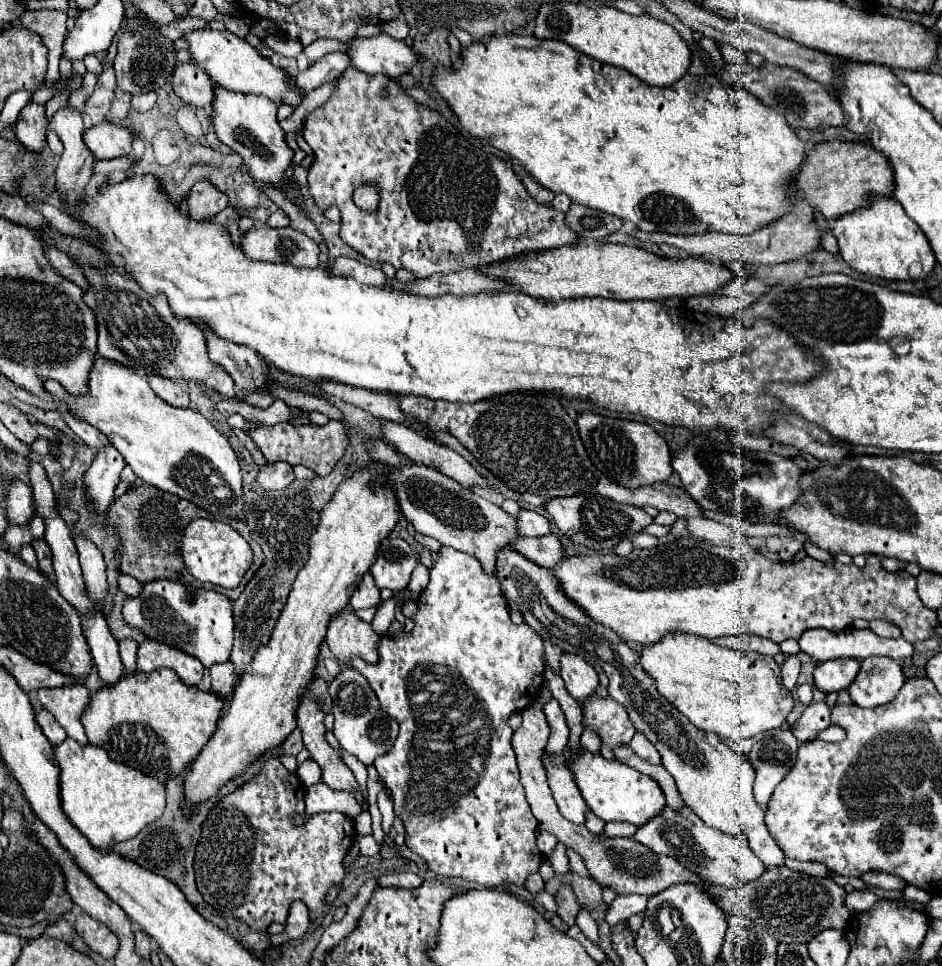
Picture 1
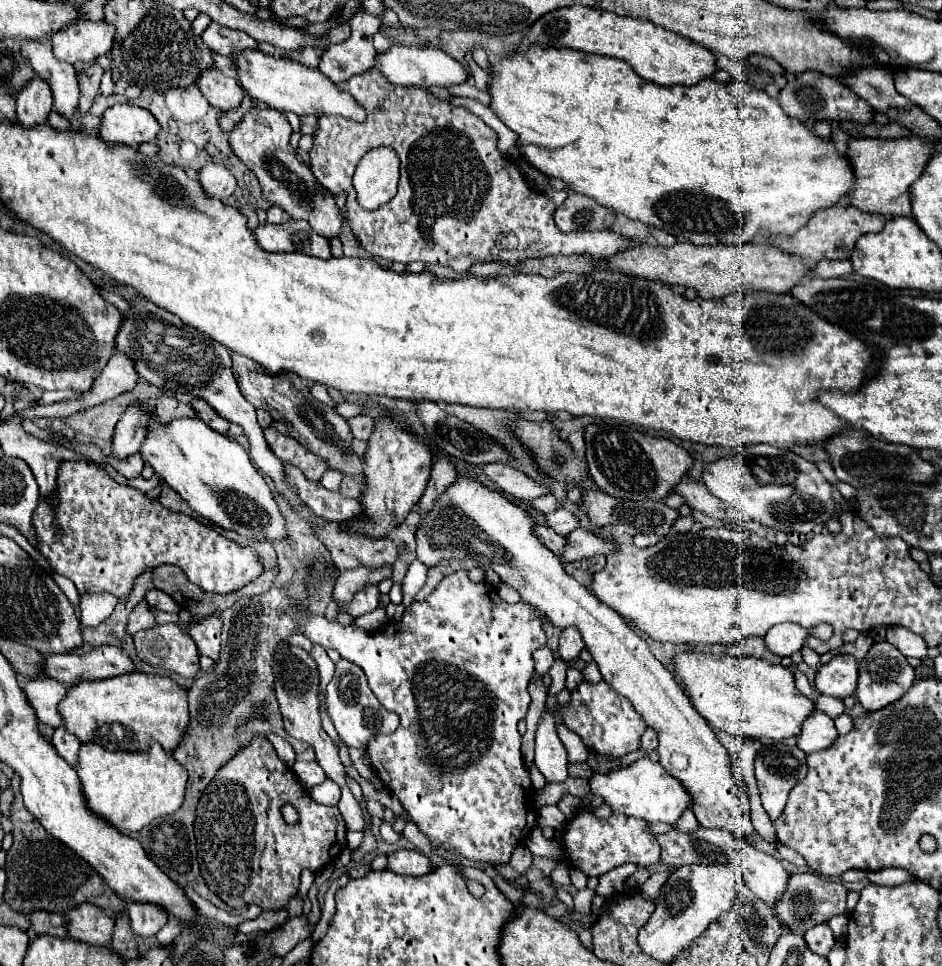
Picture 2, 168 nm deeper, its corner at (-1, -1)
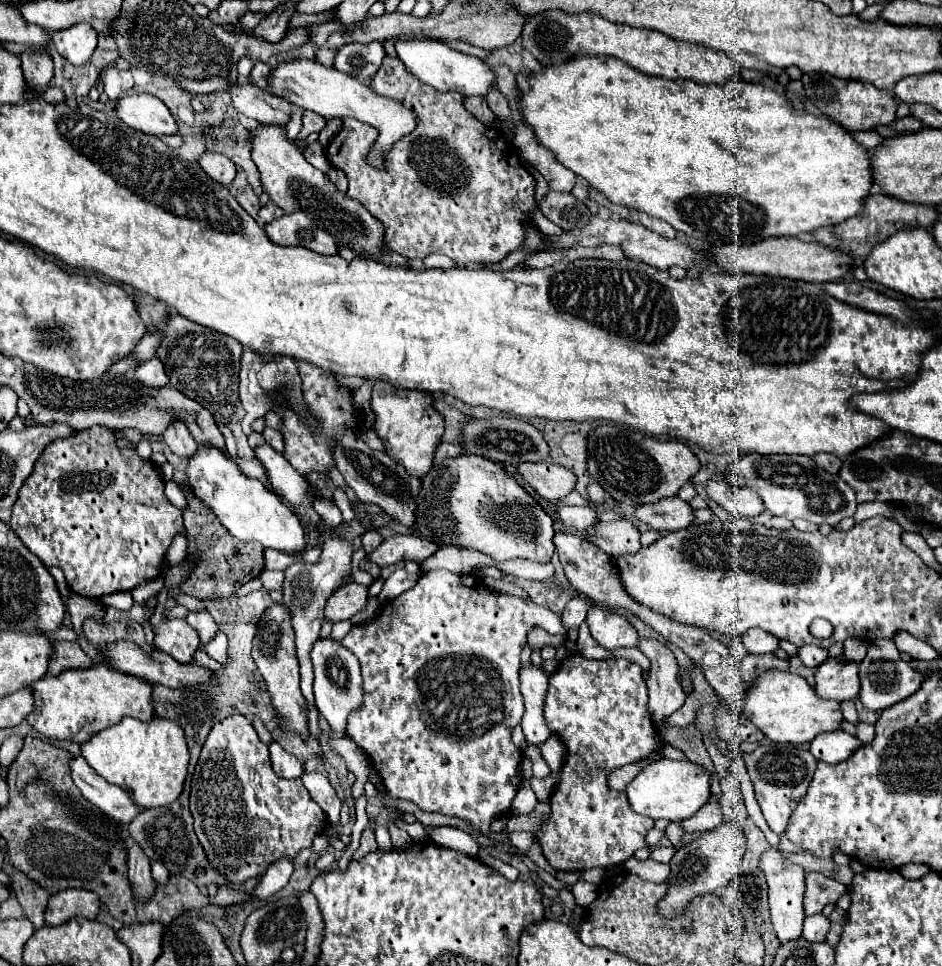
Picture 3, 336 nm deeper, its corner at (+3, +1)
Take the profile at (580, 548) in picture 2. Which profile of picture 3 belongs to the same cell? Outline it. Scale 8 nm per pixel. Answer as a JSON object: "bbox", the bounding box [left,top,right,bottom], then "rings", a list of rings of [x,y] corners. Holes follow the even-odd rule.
{"bbox":[590,518,640,558],"rings":[[[618,518],[612,522],[598,522],[590,530],[592,544],[596,544],[606,554],[618,558],[624,554],[636,554],[640,550],[640,530],[634,522]]]}

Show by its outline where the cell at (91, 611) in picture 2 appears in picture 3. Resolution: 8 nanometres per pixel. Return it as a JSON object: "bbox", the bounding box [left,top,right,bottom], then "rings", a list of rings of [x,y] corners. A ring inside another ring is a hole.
{"bbox":[102,592,134,610],"rings":[[[116,592],[116,594],[110,594],[110,596],[104,596],[102,602],[106,606],[116,606],[120,610],[130,610],[130,606],[134,604],[130,592]]]}

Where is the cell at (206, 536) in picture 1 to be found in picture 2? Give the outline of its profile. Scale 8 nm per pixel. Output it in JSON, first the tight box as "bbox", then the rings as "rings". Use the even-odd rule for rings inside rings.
{"bbox":[36,462,264,596],"rings":[[[62,462],[58,470],[58,506],[52,510],[44,500],[36,508],[36,536],[40,540],[40,552],[46,556],[50,566],[70,578],[78,592],[110,592],[114,596],[126,596],[132,590],[134,578],[144,568],[156,568],[162,564],[174,564],[184,568],[190,582],[198,584],[206,592],[228,594],[244,584],[256,580],[264,572],[262,556],[250,548],[236,544],[212,526],[190,518],[180,512],[170,512],[156,500],[148,500],[140,490],[116,484],[102,468],[86,462]]]}

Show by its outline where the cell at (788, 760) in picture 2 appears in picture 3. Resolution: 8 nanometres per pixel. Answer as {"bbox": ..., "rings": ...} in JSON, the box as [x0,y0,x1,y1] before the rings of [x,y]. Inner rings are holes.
{"bbox":[744,744,818,834],"rings":[[[762,744],[754,752],[744,754],[744,764],[754,782],[756,800],[764,812],[764,818],[766,818],[770,830],[774,834],[784,834],[796,804],[802,800],[802,796],[808,790],[808,784],[812,782],[812,776],[814,776],[816,764],[818,764],[816,758],[806,748],[788,752],[786,748],[782,748],[778,744]]]}

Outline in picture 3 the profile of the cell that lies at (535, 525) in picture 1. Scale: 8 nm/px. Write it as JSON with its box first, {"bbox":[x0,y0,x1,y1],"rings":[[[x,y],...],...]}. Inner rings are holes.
{"bbox":[560,506,596,530],"rings":[[[562,506],[560,508],[560,520],[564,522],[564,526],[568,528],[576,528],[576,530],[590,530],[596,522],[596,510],[592,506]]]}

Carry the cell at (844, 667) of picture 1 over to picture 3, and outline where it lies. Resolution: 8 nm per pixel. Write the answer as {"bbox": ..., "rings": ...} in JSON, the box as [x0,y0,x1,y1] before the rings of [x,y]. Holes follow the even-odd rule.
{"bbox":[814,658,860,700],"rings":[[[828,658],[816,668],[814,690],[826,700],[854,700],[860,694],[858,664],[842,658]]]}

